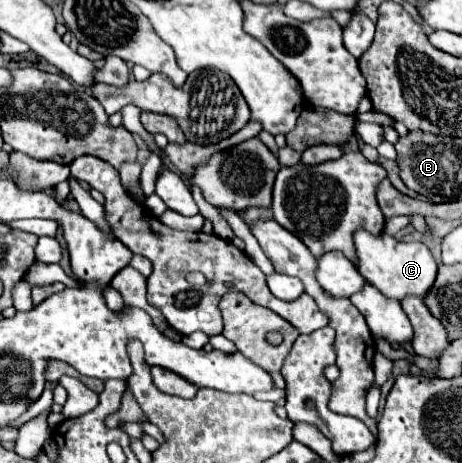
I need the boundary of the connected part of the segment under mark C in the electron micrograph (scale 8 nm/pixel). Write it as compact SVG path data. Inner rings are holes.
M357 230L357 236L353 236L355 242L355 254L357 254L357 270L359 274L379 288L387 298L403 300L405 296L425 296L427 290L433 286L437 276L437 264L427 250L423 242L397 242L389 234L373 236L367 230Z

